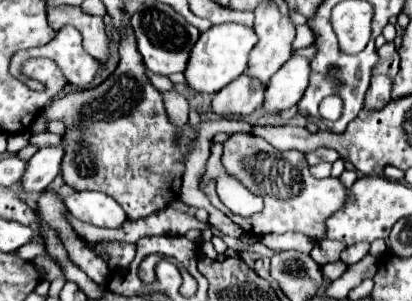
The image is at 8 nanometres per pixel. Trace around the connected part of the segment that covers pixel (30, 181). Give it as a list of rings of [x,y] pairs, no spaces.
[[[62,138],[58,146],[40,148],[40,150],[28,160],[26,174],[22,176],[22,186],[24,186],[24,190],[28,190],[28,192],[38,192],[38,190],[46,190],[46,188],[48,188],[48,184],[50,184],[50,182],[58,176],[58,172],[60,172],[64,148],[66,148],[66,142],[64,142],[64,138]]]

